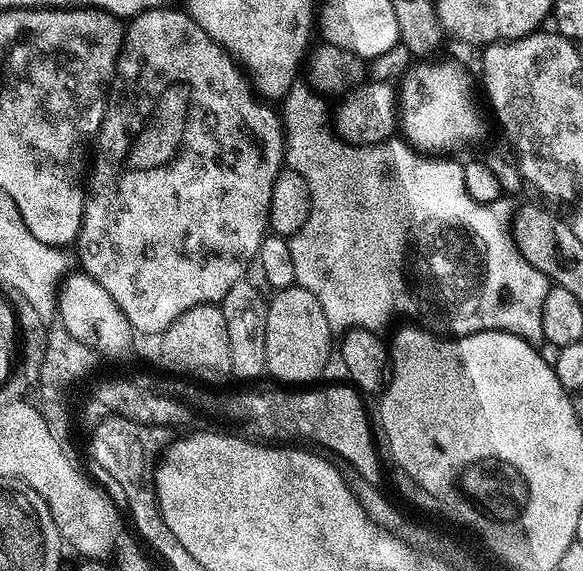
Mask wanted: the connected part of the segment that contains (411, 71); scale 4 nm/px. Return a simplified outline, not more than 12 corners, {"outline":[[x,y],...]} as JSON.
{"outline":[[456,62],[409,65],[398,130],[422,155],[452,156],[484,130]]}

